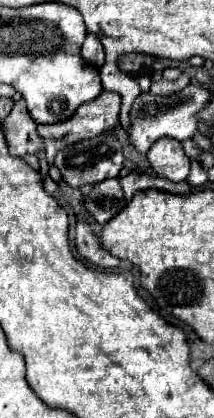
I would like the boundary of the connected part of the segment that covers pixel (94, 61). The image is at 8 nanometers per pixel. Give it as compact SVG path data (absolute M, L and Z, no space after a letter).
M92 33L86 35L86 41L82 45L82 59L86 63L90 63L92 67L102 67L104 65L104 49L102 49L102 43Z

